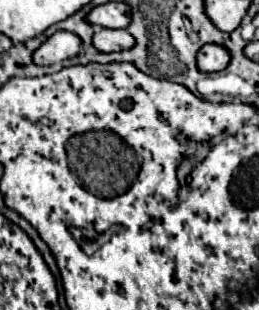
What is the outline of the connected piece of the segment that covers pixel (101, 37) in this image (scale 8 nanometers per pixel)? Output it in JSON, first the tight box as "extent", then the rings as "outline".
{"extent":[94,28,136,52],"outline":[[[102,28],[94,34],[94,48],[100,52],[120,52],[128,50],[136,44],[134,36],[128,30],[116,28]]]}

